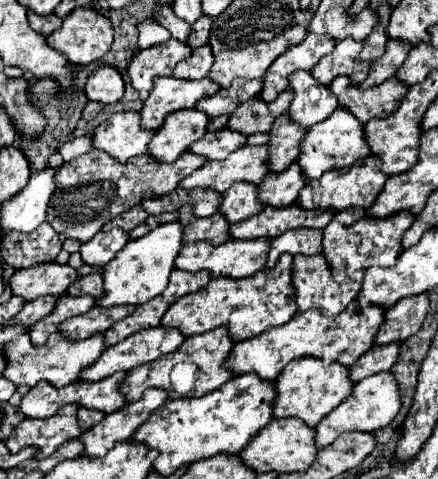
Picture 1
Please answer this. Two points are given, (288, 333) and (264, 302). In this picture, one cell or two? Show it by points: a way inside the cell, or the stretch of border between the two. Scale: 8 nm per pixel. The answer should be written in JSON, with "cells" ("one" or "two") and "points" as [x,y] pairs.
{"cells":"two","points":[[235,343],[254,339],[254,336],[262,335],[262,332],[270,328],[287,324],[297,313]]}

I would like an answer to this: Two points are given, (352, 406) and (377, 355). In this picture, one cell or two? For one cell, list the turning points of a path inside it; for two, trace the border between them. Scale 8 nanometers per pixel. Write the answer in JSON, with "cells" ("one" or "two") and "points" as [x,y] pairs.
{"cells":"two","points":[[355,385],[358,382],[361,382],[364,378],[367,378],[368,376],[374,376],[374,374],[379,374],[380,372],[390,371]]}

